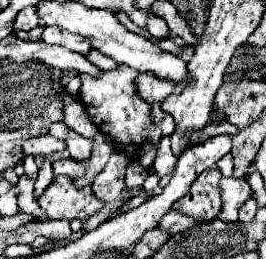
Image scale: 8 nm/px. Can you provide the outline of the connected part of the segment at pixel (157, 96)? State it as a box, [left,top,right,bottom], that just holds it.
[135,73,175,103]

